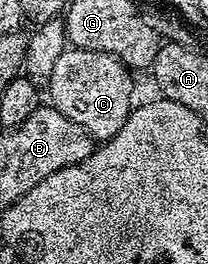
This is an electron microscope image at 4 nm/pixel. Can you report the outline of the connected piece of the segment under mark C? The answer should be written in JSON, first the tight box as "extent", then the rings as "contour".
{"extent":[47,47,134,142],"contour":[[[70,47],[62,52],[60,58],[57,58],[56,65],[53,66],[47,95],[51,98],[50,103],[53,108],[85,129],[97,142],[102,142],[115,137],[131,115],[134,103],[132,76],[134,76],[132,71],[113,55],[105,54],[103,51]]]}

